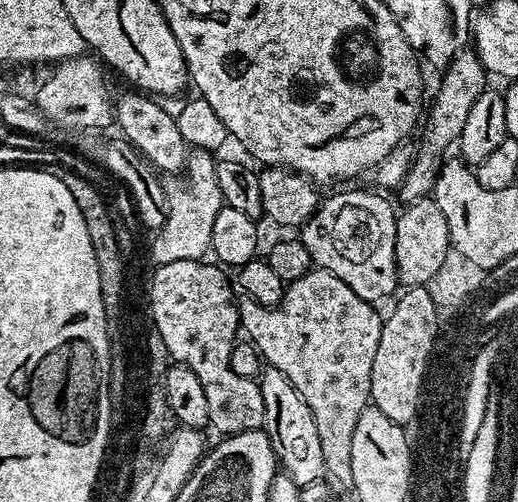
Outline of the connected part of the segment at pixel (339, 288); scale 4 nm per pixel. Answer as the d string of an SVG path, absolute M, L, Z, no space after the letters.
M311 269L304 277L289 284L277 307L265 307L255 299L245 297L239 298L237 304L238 322L244 335L246 331L245 338L258 348L263 360L280 369L280 373L292 381L296 393L308 401L308 409L312 409L312 417L316 417L316 430L320 433L329 478L349 481L352 477L352 433L356 433L356 421L360 421L360 413L370 403L372 360L376 357L376 345L380 345L384 322L383 316L378 316L379 308L356 297L340 277L321 269Z

